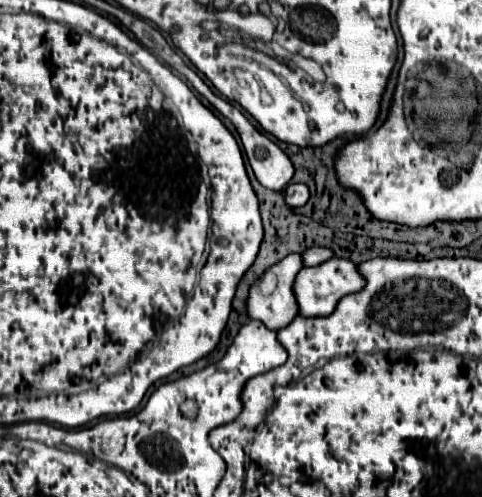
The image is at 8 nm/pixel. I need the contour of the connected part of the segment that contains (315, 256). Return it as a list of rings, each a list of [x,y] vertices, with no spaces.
[[[309,248],[303,252],[305,266],[319,266],[319,264],[331,260],[333,256],[335,256],[335,252],[331,248]]]

